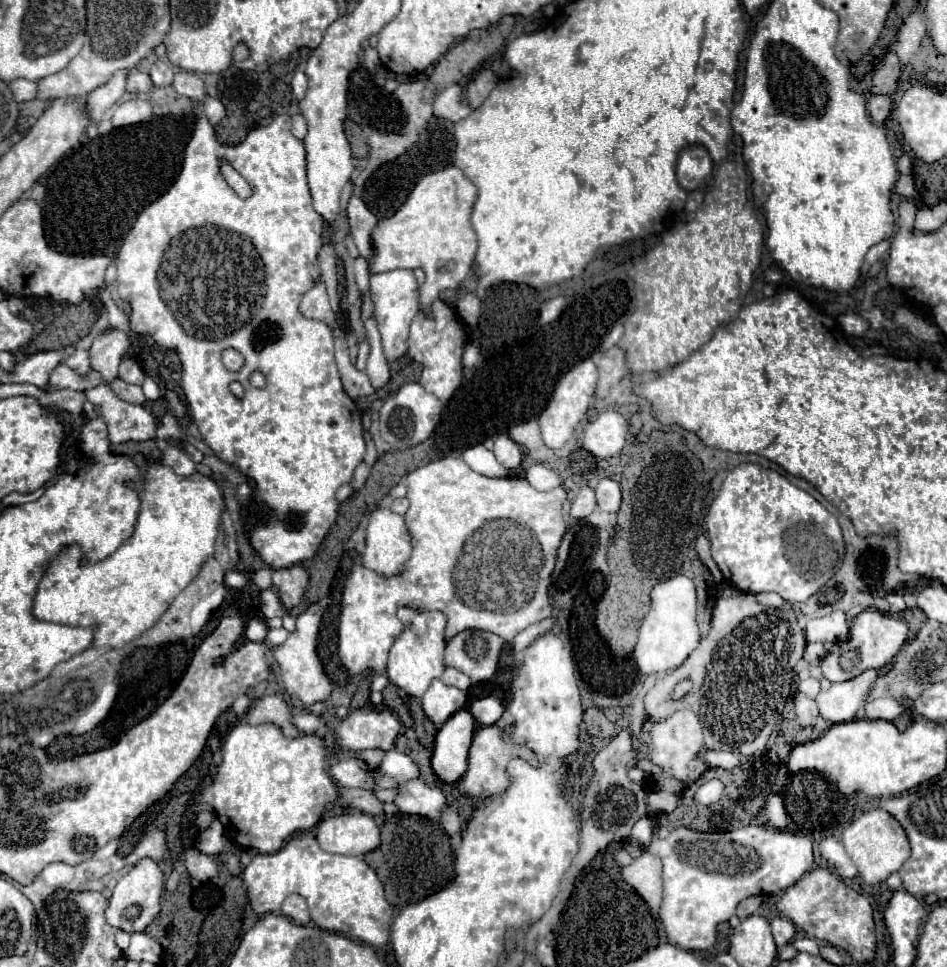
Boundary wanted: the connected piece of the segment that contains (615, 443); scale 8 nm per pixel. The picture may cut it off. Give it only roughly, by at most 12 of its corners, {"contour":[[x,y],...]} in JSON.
{"contour":[[606,410],[586,426],[584,448],[598,458],[626,446],[626,418]]}

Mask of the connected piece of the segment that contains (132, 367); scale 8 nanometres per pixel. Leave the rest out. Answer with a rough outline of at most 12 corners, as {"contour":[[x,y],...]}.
{"contour":[[124,358],[120,362],[118,378],[128,384],[142,384],[138,358]]}

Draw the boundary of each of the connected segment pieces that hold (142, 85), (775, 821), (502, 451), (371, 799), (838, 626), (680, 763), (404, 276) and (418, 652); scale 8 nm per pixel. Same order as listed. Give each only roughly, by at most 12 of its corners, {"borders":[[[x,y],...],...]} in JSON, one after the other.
{"borders":[[[132,72],[126,90],[142,94],[152,90],[152,80],[144,72]],[[780,794],[768,796],[768,824],[784,830],[790,824]],[[506,434],[494,442],[494,456],[512,470],[522,462],[522,448]],[[372,790],[340,792],[342,800],[364,814],[382,814],[382,802]],[[846,612],[810,620],[808,642],[846,642]],[[678,710],[660,724],[644,722],[640,740],[650,760],[682,782],[688,762],[720,754],[704,748],[700,722]],[[412,270],[370,276],[388,364],[406,354],[418,312]],[[400,608],[388,678],[420,698],[444,672],[440,612]]]}

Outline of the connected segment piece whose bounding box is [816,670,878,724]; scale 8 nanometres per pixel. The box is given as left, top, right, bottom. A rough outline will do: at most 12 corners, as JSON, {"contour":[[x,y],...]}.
{"contour":[[878,670],[832,684],[816,698],[830,724],[854,720]]}

